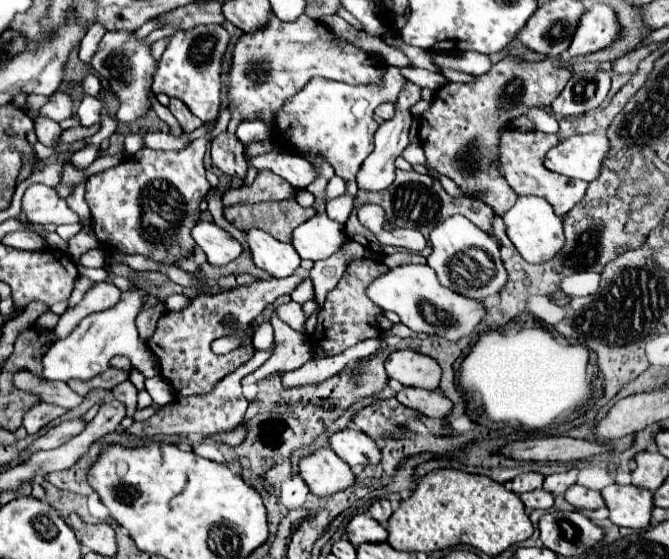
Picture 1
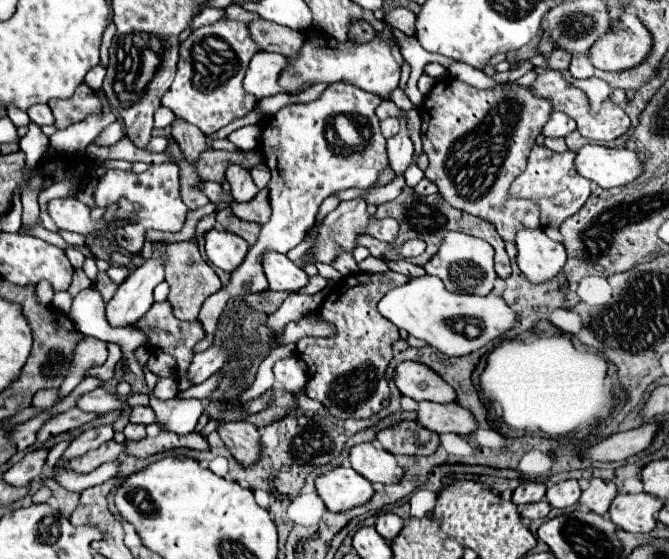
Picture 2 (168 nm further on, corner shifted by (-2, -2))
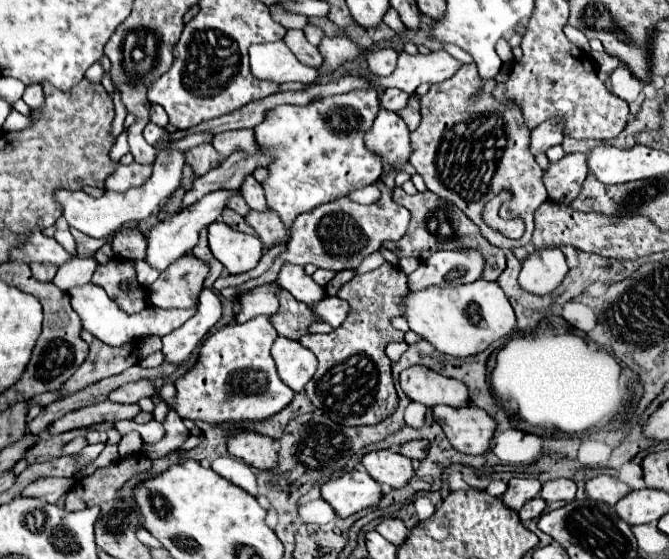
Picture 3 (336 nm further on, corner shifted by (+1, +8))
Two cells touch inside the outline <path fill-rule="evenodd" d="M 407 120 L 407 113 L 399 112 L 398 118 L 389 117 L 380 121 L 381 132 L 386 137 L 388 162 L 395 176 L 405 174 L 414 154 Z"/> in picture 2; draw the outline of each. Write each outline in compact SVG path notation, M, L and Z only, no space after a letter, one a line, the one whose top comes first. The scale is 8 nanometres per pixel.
M399 112L398 123L400 124L400 128L398 128L398 132L395 135L386 138L388 162L391 168L393 168L395 176L405 174L414 154L414 144L409 136L407 120L407 113Z
M389 117L384 121L380 121L381 132L386 138L392 137L398 132L398 128L400 128L400 124L398 123L398 118Z

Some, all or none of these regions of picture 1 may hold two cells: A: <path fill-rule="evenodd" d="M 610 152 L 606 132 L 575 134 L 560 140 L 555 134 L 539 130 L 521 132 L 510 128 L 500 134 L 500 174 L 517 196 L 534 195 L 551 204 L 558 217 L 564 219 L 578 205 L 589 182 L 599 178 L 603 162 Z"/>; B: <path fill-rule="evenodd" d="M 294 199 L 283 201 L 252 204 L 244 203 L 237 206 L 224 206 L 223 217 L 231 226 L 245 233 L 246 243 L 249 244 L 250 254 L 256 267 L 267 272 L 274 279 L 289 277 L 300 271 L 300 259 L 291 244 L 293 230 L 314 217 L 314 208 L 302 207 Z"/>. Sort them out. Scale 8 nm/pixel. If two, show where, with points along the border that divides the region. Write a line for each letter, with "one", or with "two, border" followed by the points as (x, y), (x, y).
A: two, border (560, 141), (544, 155), (543, 164), (550, 170), (582, 179), (587, 184)
B: two, border (245, 233), (255, 227), (265, 230), (278, 240), (290, 242)

